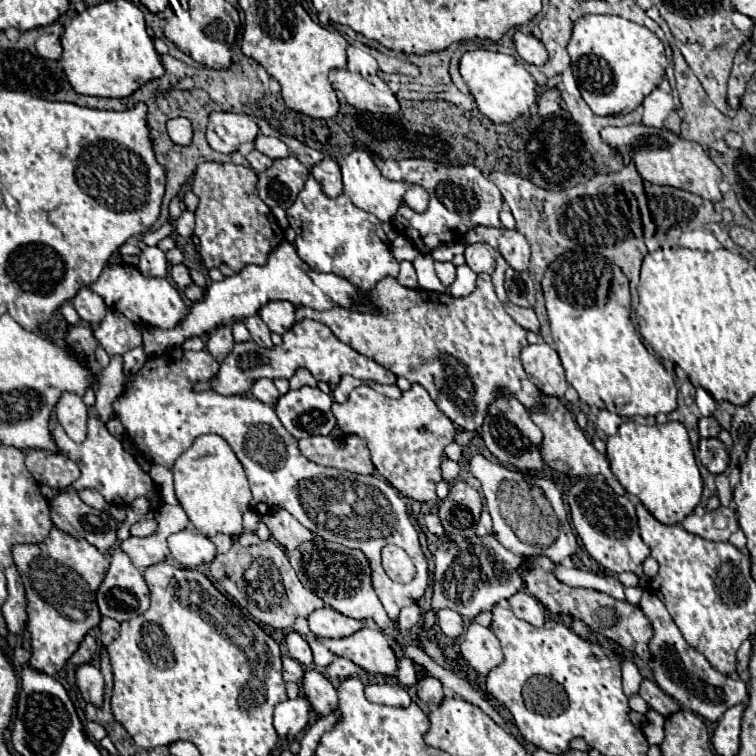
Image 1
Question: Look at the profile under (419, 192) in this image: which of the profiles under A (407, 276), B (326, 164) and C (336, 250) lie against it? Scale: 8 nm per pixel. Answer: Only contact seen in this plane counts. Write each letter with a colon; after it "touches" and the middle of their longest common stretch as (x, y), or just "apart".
A: apart
B: touches (341, 175)
C: touches (360, 208)

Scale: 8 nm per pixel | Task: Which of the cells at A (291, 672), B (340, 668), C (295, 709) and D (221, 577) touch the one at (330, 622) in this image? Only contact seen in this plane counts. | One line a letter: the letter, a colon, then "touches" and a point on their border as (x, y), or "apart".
A: apart
B: apart
C: apart
D: touches (315, 610)

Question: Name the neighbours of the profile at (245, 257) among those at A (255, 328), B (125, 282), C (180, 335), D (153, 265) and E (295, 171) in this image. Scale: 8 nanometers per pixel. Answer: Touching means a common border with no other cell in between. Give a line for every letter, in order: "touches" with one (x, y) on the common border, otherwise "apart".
A: apart
B: apart
C: touches (260, 264)
D: apart
E: touches (259, 195)

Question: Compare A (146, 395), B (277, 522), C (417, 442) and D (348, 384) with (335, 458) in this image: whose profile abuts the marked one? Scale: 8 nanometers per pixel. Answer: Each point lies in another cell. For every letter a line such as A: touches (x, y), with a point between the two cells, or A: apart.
A: touches (329, 465)
B: apart
C: touches (365, 444)
D: apart

